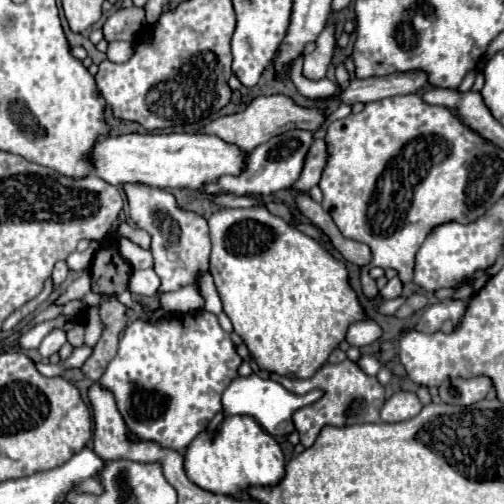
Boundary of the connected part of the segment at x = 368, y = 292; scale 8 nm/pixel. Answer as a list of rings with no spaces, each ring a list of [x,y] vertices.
[[[369,272],[366,273],[367,275],[364,276],[363,273],[361,273],[361,285],[362,285],[362,291],[365,297],[367,298],[374,298],[379,294],[379,289],[377,287],[376,281],[369,276]]]

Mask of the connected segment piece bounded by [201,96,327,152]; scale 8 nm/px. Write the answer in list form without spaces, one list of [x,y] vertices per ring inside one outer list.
[[[259,96],[255,98],[245,112],[241,114],[233,114],[233,116],[221,116],[217,120],[213,120],[209,126],[205,126],[201,132],[207,134],[215,134],[219,138],[223,138],[225,142],[233,142],[237,146],[241,146],[241,150],[253,150],[259,144],[271,140],[273,136],[279,136],[283,132],[289,132],[293,128],[301,128],[301,130],[311,130],[317,132],[323,122],[327,120],[325,110],[323,108],[305,108],[305,106],[297,106],[289,96]]]

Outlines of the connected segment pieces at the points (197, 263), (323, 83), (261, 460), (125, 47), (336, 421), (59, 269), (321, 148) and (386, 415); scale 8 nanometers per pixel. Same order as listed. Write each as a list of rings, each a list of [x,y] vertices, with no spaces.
[[[125,184],[123,186],[129,202],[129,216],[133,224],[141,230],[147,230],[151,236],[151,252],[155,258],[155,274],[161,278],[159,292],[179,290],[187,284],[193,284],[197,272],[209,270],[209,228],[207,220],[195,212],[181,210],[171,192],[141,184]]]
[[[297,56],[289,64],[289,78],[301,96],[305,96],[305,98],[327,98],[337,90],[337,86],[331,80],[327,80],[327,78],[309,80],[303,76],[301,70],[303,70],[303,56]]]
[[[233,416],[225,418],[215,434],[201,432],[185,450],[187,478],[199,488],[211,494],[225,494],[239,500],[253,500],[249,496],[251,486],[277,486],[285,476],[285,456],[253,418]]]
[[[111,42],[107,48],[107,58],[111,62],[127,62],[135,52],[135,44],[133,42]]]
[[[343,360],[339,364],[325,364],[323,368],[319,368],[315,372],[315,376],[311,376],[307,380],[289,378],[289,376],[281,376],[281,374],[271,374],[269,378],[275,382],[281,382],[287,390],[293,390],[295,394],[307,394],[313,388],[321,388],[325,392],[325,396],[321,400],[317,400],[315,404],[305,406],[293,414],[295,428],[297,428],[301,444],[305,448],[313,446],[313,442],[317,440],[323,426],[351,426],[351,424],[359,424],[359,422],[377,422],[379,410],[385,402],[385,388],[377,382],[377,378],[365,376],[361,372],[361,368],[351,360]]]
[[[57,262],[57,264],[55,264],[55,270],[53,270],[53,274],[51,274],[51,278],[53,278],[53,290],[59,290],[59,286],[65,282],[67,274],[69,274],[69,270],[67,270],[65,262]]]
[[[317,138],[311,144],[311,148],[309,148],[309,154],[307,154],[307,160],[305,160],[305,168],[303,168],[301,176],[299,176],[299,180],[293,184],[293,190],[309,192],[313,186],[317,186],[319,180],[321,180],[321,174],[325,170],[327,158],[329,158],[329,154],[327,154],[325,140]]]
[[[397,392],[385,402],[381,410],[381,420],[383,422],[403,422],[403,420],[417,416],[421,408],[423,406],[413,392]]]

